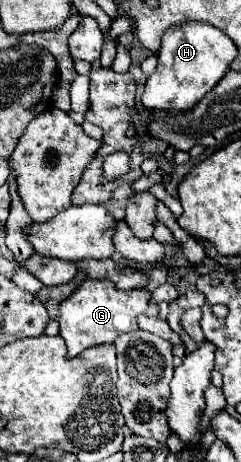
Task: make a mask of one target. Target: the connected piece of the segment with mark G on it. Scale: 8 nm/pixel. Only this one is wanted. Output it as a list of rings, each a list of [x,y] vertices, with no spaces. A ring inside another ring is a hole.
[[[84,280],[82,288],[62,302],[60,308],[60,336],[66,342],[68,358],[78,356],[86,348],[98,344],[112,344],[120,334],[134,332],[138,328],[136,316],[146,314],[150,302],[150,290],[120,290],[110,280]]]

